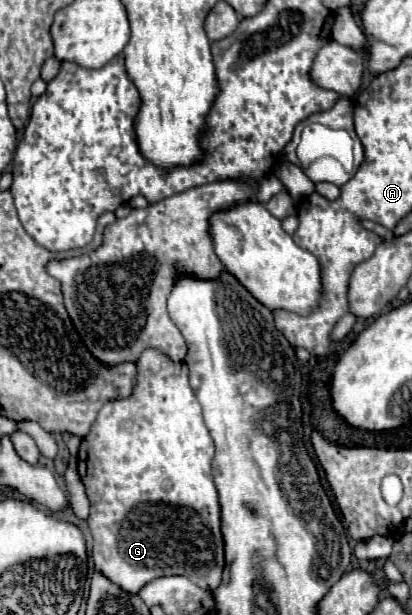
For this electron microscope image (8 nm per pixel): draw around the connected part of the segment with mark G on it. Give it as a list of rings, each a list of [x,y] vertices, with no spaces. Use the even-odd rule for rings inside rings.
[[[143,352],[141,360],[137,362],[137,372],[139,372],[139,382],[133,390],[133,394],[129,398],[121,398],[121,400],[113,400],[107,402],[95,424],[91,426],[91,432],[81,440],[79,446],[79,454],[77,454],[77,468],[79,468],[79,476],[85,484],[87,490],[87,498],[91,502],[91,516],[89,516],[89,528],[93,534],[93,560],[95,566],[115,584],[119,584],[121,588],[125,588],[125,592],[137,594],[141,590],[141,586],[145,586],[147,582],[151,582],[153,578],[159,576],[187,576],[187,578],[203,578],[201,582],[195,582],[199,586],[205,586],[207,590],[215,590],[221,584],[221,576],[223,576],[223,568],[225,568],[225,550],[223,550],[223,534],[221,534],[221,506],[219,506],[219,494],[213,482],[213,474],[211,474],[211,462],[215,456],[215,444],[213,438],[203,422],[203,414],[201,414],[201,406],[197,402],[197,396],[193,392],[193,388],[189,386],[189,372],[187,366],[183,362],[171,362],[165,360],[165,356],[161,356],[161,352]]]

